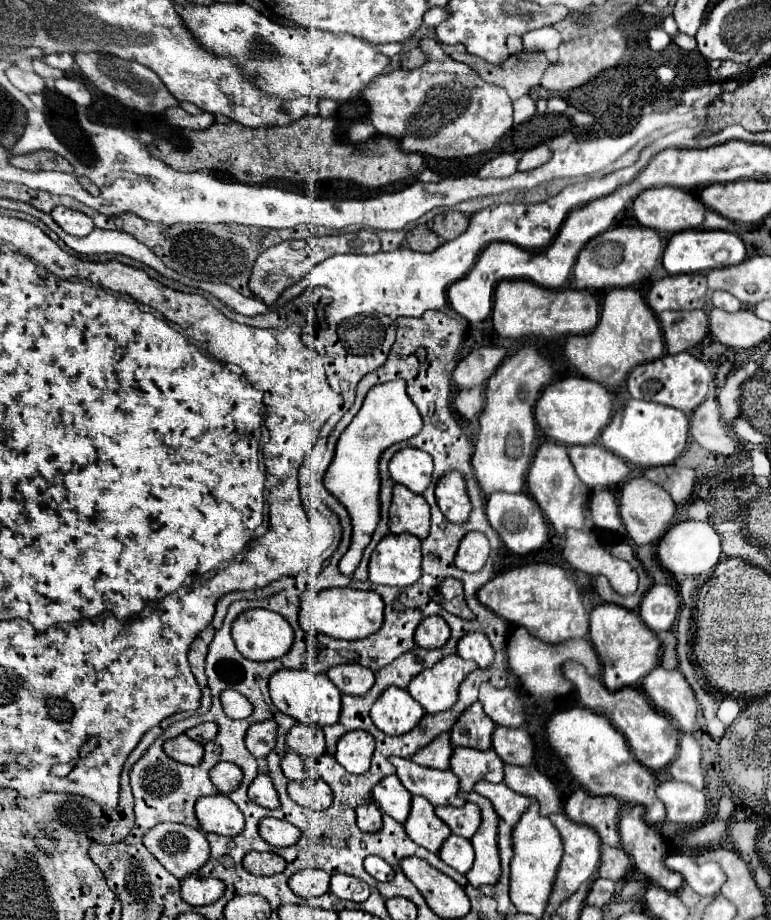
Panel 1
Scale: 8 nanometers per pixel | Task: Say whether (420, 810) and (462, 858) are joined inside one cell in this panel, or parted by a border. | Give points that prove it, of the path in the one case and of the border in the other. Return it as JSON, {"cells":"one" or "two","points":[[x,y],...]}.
{"cells":"two","points":[[437,853],[440,851],[440,848],[442,847],[444,840],[446,840],[448,836],[451,836],[451,834]]}

